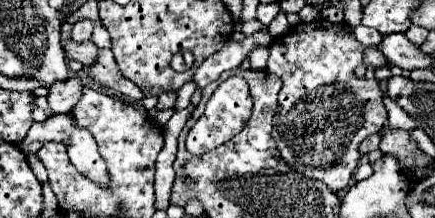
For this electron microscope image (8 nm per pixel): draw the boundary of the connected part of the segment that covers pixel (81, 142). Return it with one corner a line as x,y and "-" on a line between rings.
57,114
57,116
49,118
45,124
35,122
31,126
25,142
21,142
21,148
29,146
33,140
39,140
39,142
55,140
55,142
65,144
71,164
81,174
85,174
89,180
93,180
99,186
109,186
111,178
107,172
105,160
101,158
101,154
97,150
97,142
89,130
79,128
75,124
73,114

